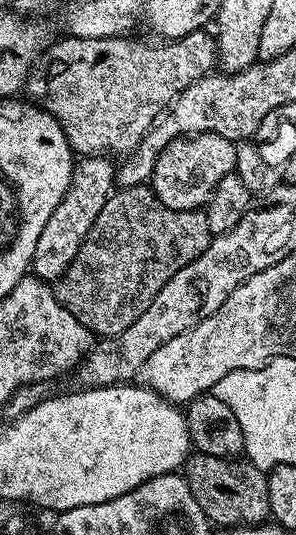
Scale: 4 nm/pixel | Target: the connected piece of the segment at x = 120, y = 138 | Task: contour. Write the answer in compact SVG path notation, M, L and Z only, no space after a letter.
M208 31L192 32L178 40L148 44L145 40L129 40L128 35L111 38L79 38L66 35L65 40L54 39L43 59L30 72L27 92L45 111L61 123L74 153L82 157L112 154L124 158L133 152L155 122L155 118L169 107L171 101L191 82L210 75L217 63L217 42Z

